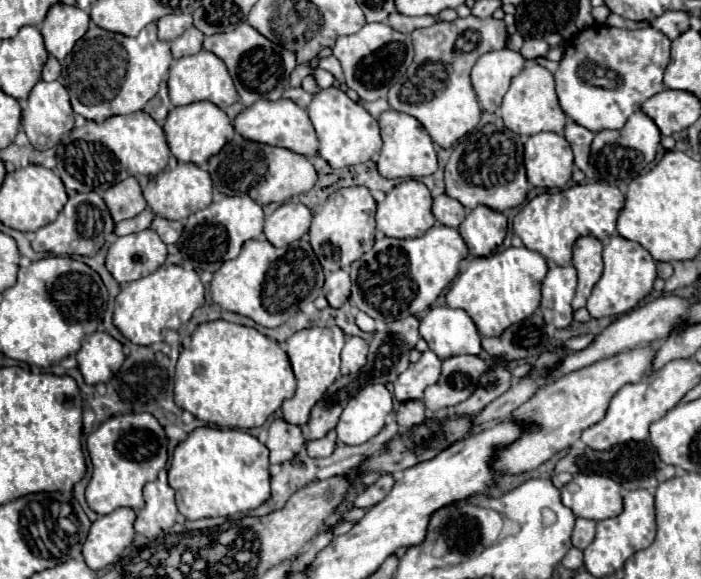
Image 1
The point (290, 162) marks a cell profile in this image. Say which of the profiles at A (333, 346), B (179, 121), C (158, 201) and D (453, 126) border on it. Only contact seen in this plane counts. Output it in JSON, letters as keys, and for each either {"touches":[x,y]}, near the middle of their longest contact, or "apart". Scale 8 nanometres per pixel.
{"A":"apart","B":{"touches":[220,150]},"C":{"touches":[210,179]},"D":"apart"}

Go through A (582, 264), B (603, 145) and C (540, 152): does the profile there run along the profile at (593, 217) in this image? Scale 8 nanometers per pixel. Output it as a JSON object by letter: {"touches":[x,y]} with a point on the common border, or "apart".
{"A":{"touches":[578,238]},"B":{"touches":[607,182]},"C":{"touches":[557,189]}}

